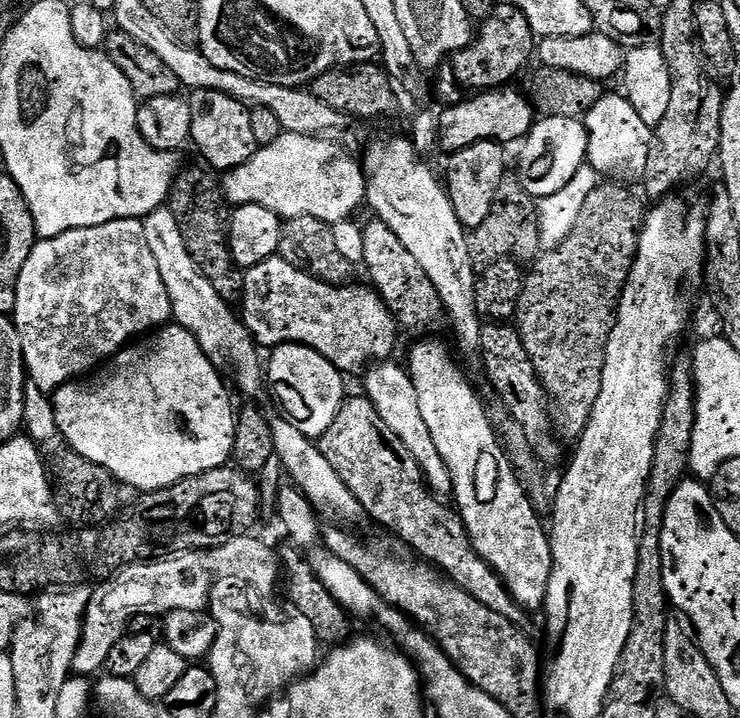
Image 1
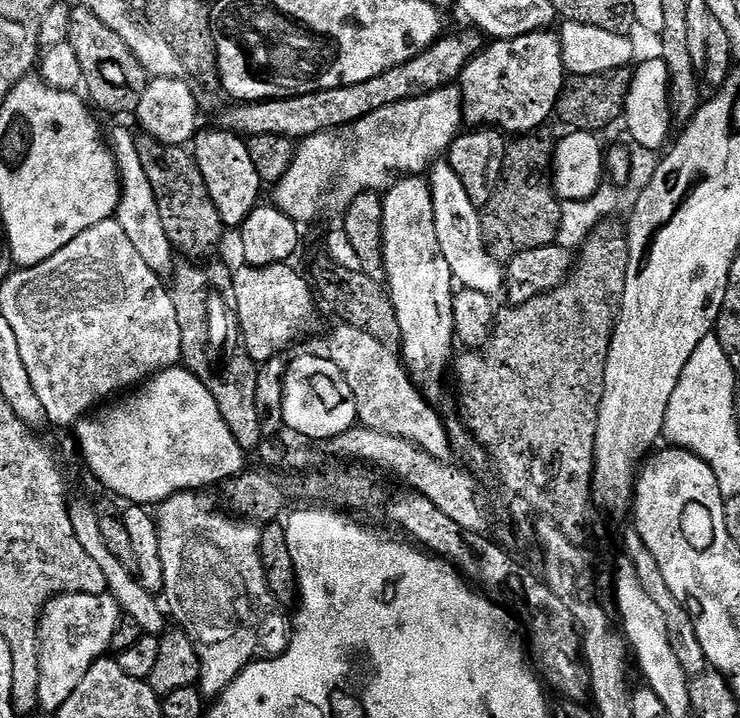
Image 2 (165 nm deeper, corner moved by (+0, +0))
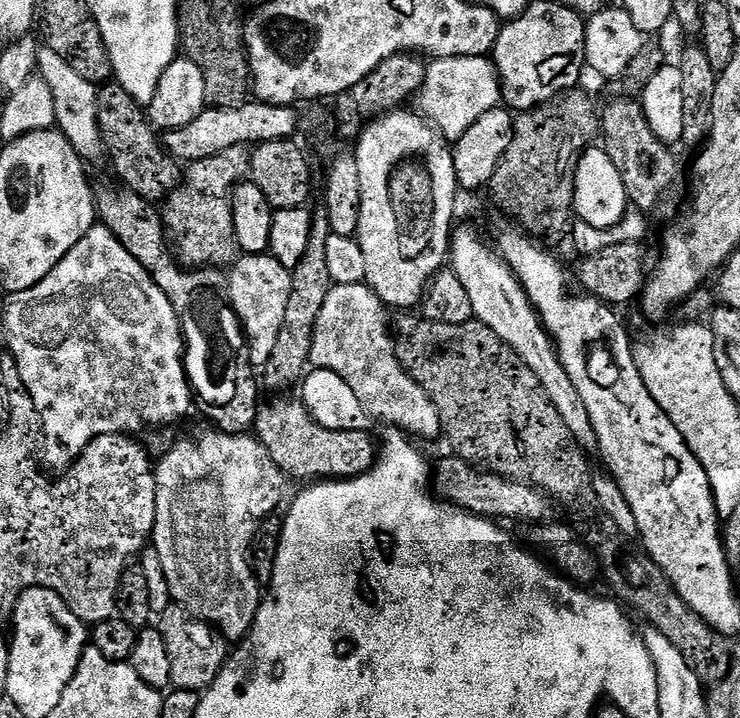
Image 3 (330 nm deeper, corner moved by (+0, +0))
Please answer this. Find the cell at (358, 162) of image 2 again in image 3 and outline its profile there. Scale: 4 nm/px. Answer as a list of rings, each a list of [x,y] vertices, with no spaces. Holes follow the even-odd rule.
[[[459,56],[458,58],[433,59],[428,64],[428,73],[418,93],[419,111],[435,124],[441,136],[454,142],[482,114],[494,110],[501,103],[500,76],[488,56]]]

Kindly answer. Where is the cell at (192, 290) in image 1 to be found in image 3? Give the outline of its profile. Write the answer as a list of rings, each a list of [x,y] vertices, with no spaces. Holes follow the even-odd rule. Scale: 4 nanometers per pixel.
[[[47,46],[41,47],[37,54],[39,75],[50,86],[50,94],[54,94],[54,114],[56,115],[56,128],[63,133],[74,150],[85,162],[91,160],[104,160],[106,149],[104,139],[100,137],[100,123],[98,122],[98,102],[96,101],[97,85],[92,84],[78,70],[74,70],[54,50]]]

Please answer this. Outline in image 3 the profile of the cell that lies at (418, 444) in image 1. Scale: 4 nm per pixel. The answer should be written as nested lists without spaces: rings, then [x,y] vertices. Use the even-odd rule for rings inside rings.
[[[367,283],[333,284],[314,326],[309,365],[313,369],[325,368],[338,374],[338,378],[354,390],[358,402],[362,402],[373,421],[381,420],[388,424],[384,426],[432,440],[441,435],[440,415],[426,390],[422,390],[398,362],[390,328],[388,332],[388,315],[389,309]]]

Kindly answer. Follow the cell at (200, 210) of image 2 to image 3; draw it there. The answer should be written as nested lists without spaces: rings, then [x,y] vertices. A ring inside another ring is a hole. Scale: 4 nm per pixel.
[[[108,82],[96,93],[100,137],[104,139],[107,159],[120,178],[119,183],[142,199],[160,202],[182,183],[182,168],[162,147],[157,129],[150,123],[145,109],[115,82]]]

